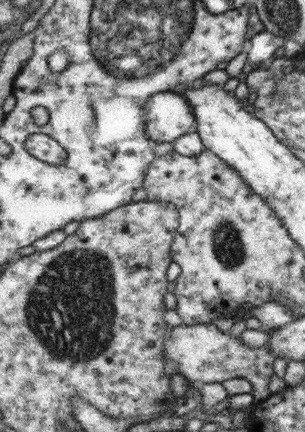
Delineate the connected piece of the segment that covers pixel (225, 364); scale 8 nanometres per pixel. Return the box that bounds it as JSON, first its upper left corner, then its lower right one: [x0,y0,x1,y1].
[165,324,277,405]

